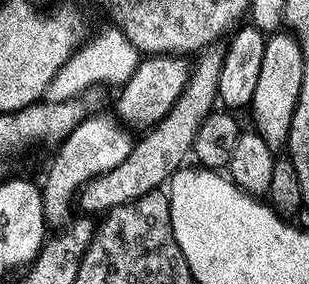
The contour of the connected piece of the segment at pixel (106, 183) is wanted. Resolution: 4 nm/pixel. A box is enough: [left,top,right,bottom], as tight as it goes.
[79,43,225,215]

